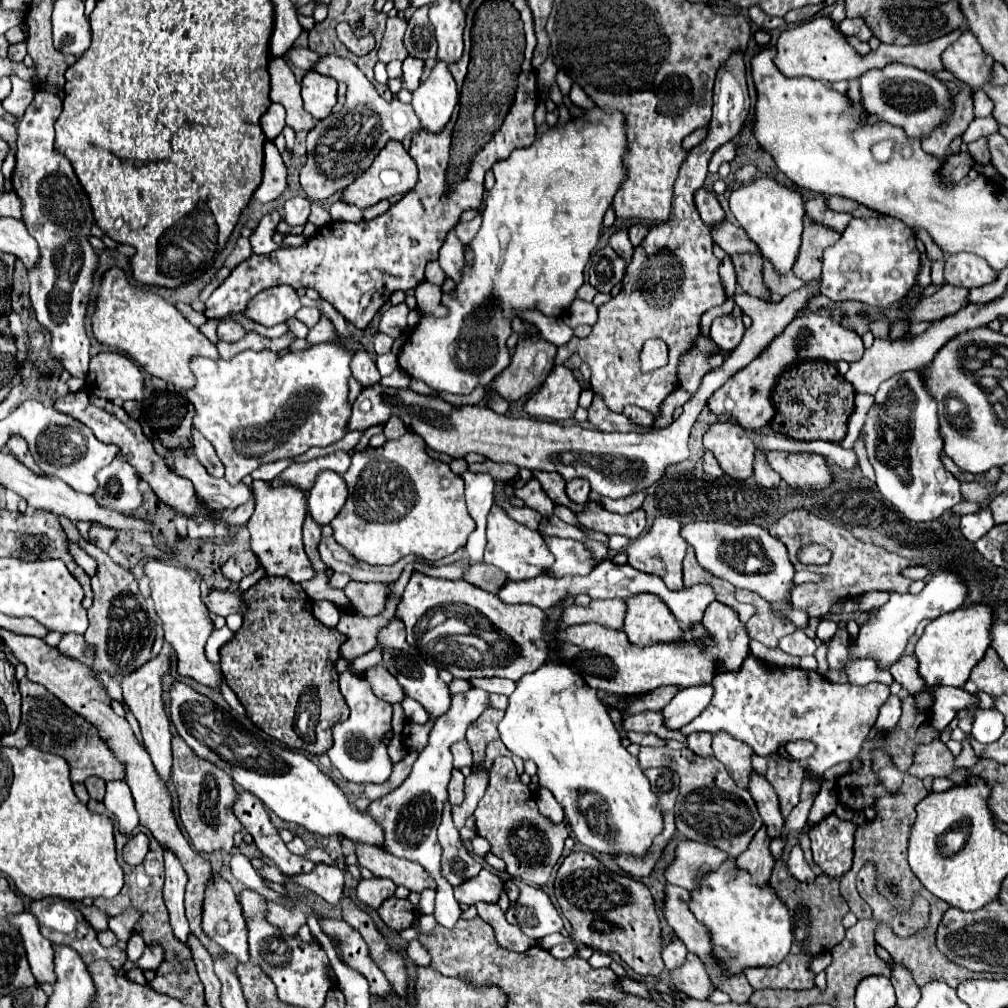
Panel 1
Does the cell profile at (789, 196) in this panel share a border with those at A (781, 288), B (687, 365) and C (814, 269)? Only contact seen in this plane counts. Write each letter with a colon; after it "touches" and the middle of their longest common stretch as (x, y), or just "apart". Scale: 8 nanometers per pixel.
A: touches (775, 271)
B: apart
C: touches (800, 240)

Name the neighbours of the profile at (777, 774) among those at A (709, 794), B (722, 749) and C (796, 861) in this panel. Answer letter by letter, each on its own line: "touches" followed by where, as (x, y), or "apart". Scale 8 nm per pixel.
A: apart
B: touches (751, 762)
C: apart

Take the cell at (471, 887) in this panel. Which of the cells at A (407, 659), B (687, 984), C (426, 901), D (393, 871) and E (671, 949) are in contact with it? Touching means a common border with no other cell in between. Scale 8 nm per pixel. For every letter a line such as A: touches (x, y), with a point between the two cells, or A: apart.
A: apart
B: apart
C: apart
D: apart
E: apart

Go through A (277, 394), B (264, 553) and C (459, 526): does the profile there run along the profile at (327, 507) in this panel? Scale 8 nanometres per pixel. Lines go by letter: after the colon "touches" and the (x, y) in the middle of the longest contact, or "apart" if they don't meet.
A: apart
B: touches (306, 502)
C: touches (345, 500)

